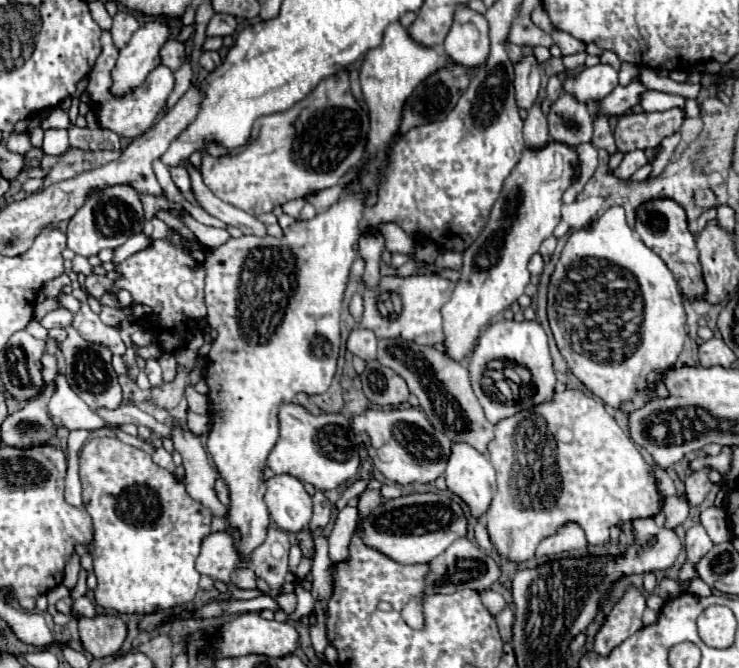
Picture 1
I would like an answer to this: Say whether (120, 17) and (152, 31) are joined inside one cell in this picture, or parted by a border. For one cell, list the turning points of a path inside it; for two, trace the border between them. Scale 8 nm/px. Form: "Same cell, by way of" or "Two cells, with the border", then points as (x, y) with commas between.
Two cells, with the border (119, 50), (122, 50), (124, 47), (126, 47), (126, 45), (130, 42), (132, 35), (141, 26)

